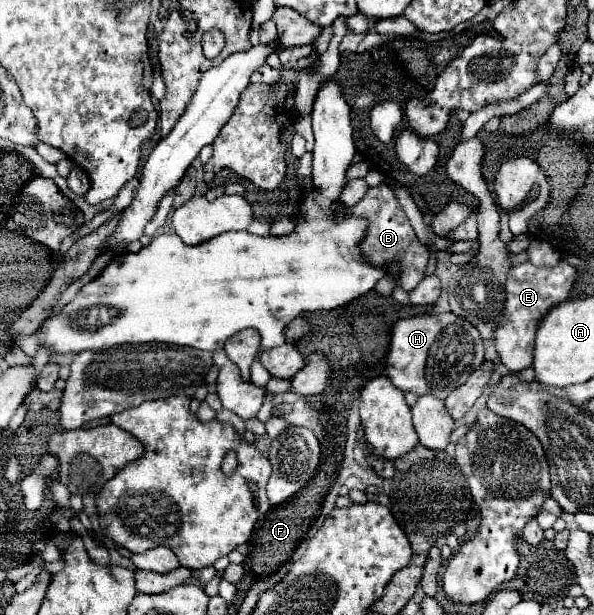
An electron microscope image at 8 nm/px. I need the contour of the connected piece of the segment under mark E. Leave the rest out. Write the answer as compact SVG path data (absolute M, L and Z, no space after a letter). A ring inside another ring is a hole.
M563 261L557 263L551 269L539 269L539 267L533 267L531 263L521 263L521 265L509 269L507 287L505 287L505 295L507 295L505 311L503 311L501 323L499 323L497 331L495 331L495 347L499 351L501 363L509 371L515 373L515 371L531 367L537 321L541 319L541 315L549 307L553 307L555 303L569 297L575 277L577 277L575 267L571 267L571 265L563 263Z

